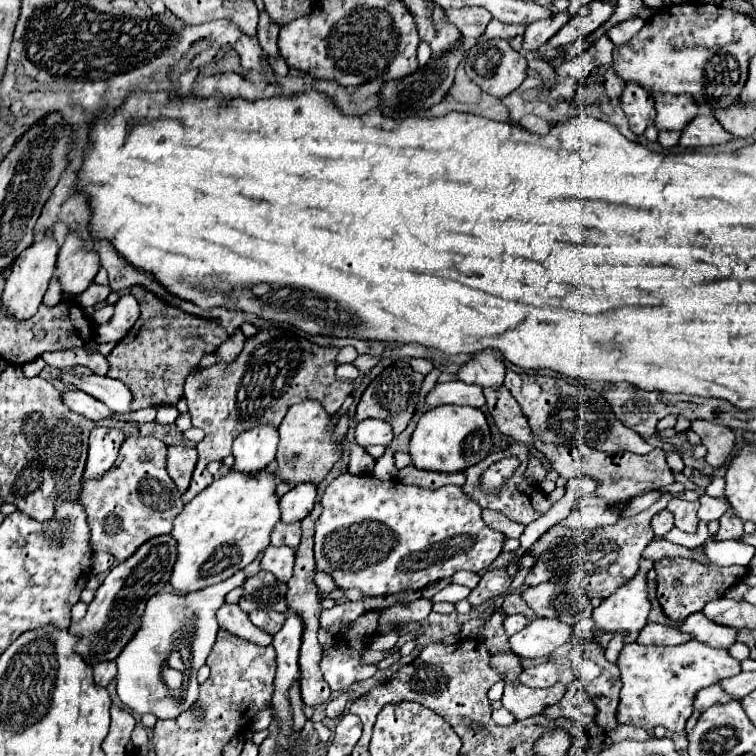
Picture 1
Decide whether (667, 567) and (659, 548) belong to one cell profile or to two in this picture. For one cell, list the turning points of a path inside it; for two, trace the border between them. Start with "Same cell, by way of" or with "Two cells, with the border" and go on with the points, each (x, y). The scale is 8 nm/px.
Two cells, with the border (654, 561), (665, 557), (688, 557), (689, 560), (696, 560), (701, 564), (712, 564)

